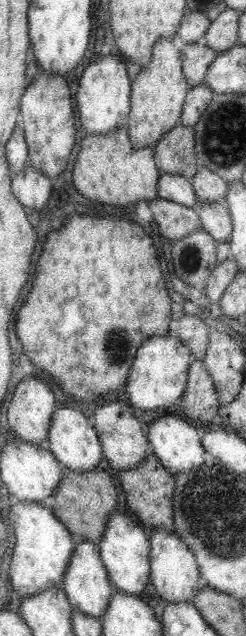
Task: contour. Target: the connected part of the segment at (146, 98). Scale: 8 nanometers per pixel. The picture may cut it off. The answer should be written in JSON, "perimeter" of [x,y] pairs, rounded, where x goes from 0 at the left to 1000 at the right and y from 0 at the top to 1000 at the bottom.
{"perimeter":[[[646,61],[630,68],[610,99],[533,124],[533,176],[508,200],[553,236],[626,230],[679,206],[728,195],[740,170],[756,164],[752,124],[720,75],[695,63]]]}

